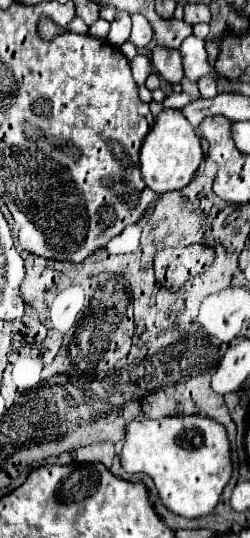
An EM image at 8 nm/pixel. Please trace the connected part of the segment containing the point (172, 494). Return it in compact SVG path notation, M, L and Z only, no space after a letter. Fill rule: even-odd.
M201 415L131 421L121 447L121 463L127 473L149 475L163 505L189 519L213 513L233 473L231 443L225 427Z

